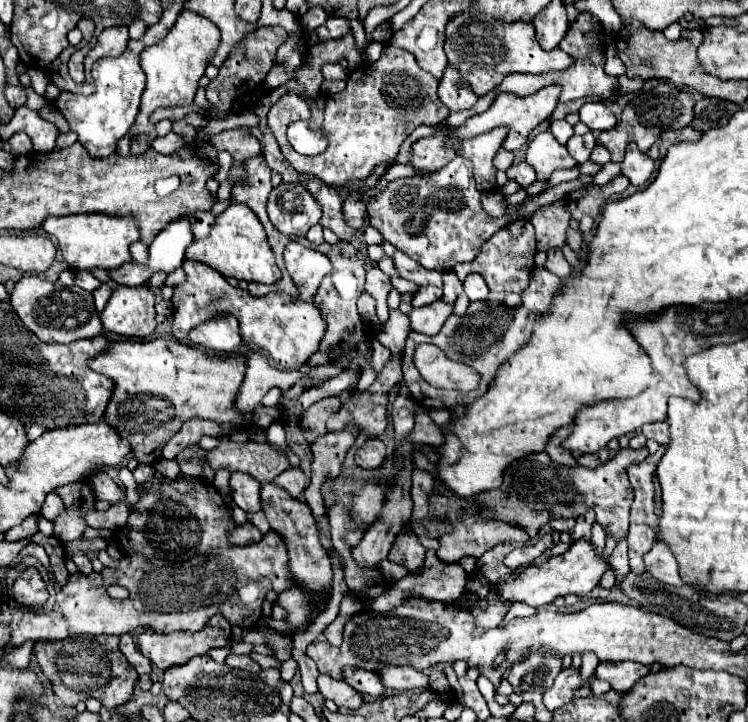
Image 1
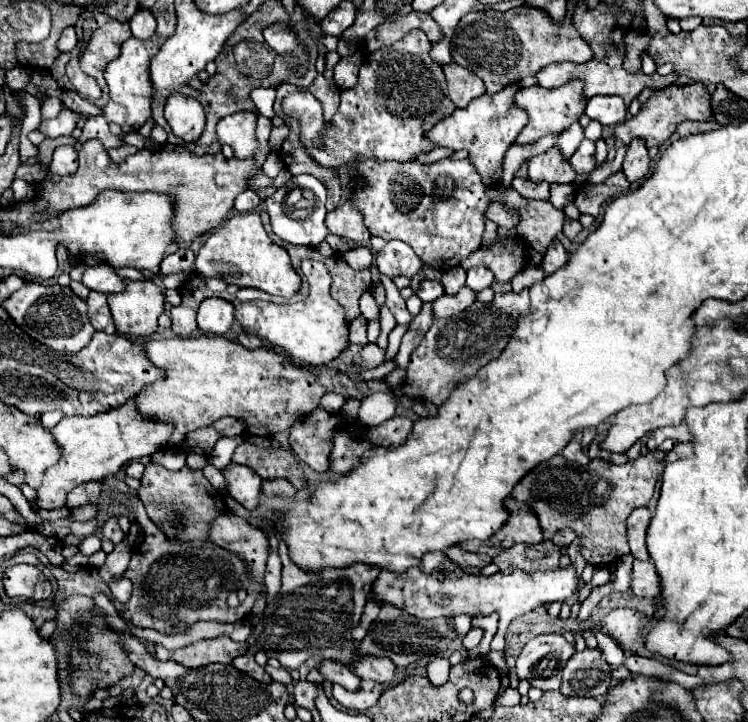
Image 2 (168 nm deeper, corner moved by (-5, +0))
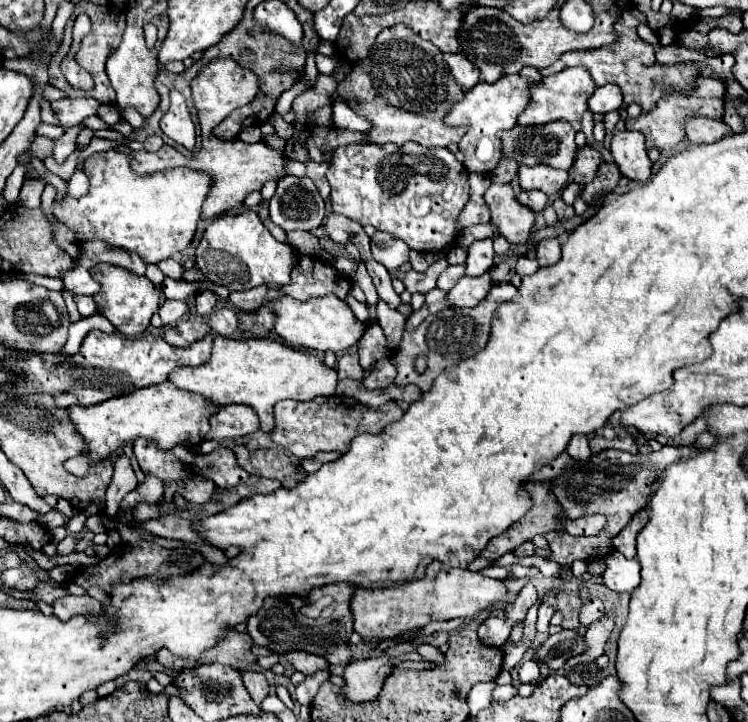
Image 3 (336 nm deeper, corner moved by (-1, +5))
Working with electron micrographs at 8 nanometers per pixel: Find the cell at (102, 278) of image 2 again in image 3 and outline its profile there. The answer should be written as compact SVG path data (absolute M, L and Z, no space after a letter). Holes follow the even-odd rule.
M73 267L71 271L61 273L63 289L67 289L73 295L93 295L99 291L99 283L91 277L91 273L85 267Z

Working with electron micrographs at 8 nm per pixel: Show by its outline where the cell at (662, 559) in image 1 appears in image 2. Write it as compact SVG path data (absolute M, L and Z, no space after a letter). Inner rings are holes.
M635 560L633 562L631 590L633 590L633 594L647 596L647 598L655 598L661 594L661 580L659 580L657 568L651 560L647 560L647 562Z

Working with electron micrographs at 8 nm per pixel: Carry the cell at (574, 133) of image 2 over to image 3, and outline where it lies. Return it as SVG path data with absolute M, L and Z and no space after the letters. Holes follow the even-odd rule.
M553 121L545 125L535 125L535 127L523 127L515 125L511 131L501 131L499 133L501 141L501 155L507 159L517 161L519 165L549 165L553 169L571 169L575 161L575 131L567 121Z

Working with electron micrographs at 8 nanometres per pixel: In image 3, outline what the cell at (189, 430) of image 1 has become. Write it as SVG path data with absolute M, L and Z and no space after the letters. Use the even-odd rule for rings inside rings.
M227 405L211 417L211 431L205 439L223 441L251 435L259 429L259 417L247 405Z

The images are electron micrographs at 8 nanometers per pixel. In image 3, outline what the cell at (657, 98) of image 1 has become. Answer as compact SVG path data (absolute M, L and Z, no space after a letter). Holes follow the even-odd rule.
M699 77L697 87L685 95L685 93L675 93L675 95L665 95L659 99L657 107L647 113L639 115L635 119L627 119L625 127L631 131L639 131L647 139L647 149L659 149L659 151L675 151L685 139L685 123L691 117L709 117L709 119L723 119L723 91L725 83L715 77Z

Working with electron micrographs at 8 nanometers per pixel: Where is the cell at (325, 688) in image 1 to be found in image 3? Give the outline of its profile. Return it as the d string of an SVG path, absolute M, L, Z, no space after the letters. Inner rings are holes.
M381 655L377 659L351 661L349 665L345 665L343 673L347 681L343 695L355 703L371 701L375 699L375 695L379 695L379 691L383 689L383 681L387 679L387 675L391 675L391 671L393 663L389 655Z

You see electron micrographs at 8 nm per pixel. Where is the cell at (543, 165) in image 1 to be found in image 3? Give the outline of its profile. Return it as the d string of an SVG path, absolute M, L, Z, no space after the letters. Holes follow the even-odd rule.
M547 165L519 167L519 185L523 191L539 189L545 195L553 197L567 185L567 181L569 181L569 173L561 169L551 169Z

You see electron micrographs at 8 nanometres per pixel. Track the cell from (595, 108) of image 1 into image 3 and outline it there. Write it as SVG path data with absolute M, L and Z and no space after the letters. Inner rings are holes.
M615 85L597 87L597 91L589 99L589 109L593 113L609 113L619 109L623 103L623 93Z

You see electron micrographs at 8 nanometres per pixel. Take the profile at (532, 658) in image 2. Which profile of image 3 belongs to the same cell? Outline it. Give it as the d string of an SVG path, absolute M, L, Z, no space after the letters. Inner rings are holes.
M559 631L555 635L549 635L545 643L537 649L537 657L551 669L557 671L563 667L571 657L585 651L583 637L577 631Z

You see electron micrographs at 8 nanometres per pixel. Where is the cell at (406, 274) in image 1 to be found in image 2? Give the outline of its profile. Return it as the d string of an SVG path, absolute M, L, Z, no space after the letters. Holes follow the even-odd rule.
M399 240L387 242L387 246L377 252L377 266L379 266L379 272L389 278L395 278L395 276L415 278L423 270L423 262L413 252L413 248Z

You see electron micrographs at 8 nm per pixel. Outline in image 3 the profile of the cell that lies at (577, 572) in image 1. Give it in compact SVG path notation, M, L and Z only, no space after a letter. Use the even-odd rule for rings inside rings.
M433 561L427 567L425 577L419 581L375 591L357 589L351 597L353 629L361 635L365 645L379 645L381 641L395 639L401 633L421 629L431 621L449 621L457 617L471 619L493 605L501 607L505 603L505 593L505 585L499 579L491 579L469 569L453 569L441 561Z

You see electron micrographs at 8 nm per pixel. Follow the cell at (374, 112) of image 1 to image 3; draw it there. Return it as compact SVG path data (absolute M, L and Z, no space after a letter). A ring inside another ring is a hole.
M405 25L381 31L369 57L353 63L351 73L339 83L337 93L345 99L361 101L351 109L373 121L373 129L367 133L369 143L403 145L415 141L425 147L447 147L449 143L459 143L465 135L465 127L449 127L445 123L445 115L463 99L465 91L451 79L451 71L443 63L443 53L429 41L419 39Z

